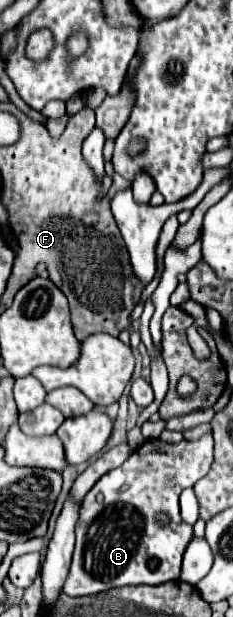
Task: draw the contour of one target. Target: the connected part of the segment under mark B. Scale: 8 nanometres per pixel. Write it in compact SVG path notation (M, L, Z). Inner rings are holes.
M211 434L197 442L181 440L179 444L147 440L119 468L101 476L79 508L75 526L77 542L63 592L77 598L117 586L179 580L183 552L193 538L193 526L183 522L179 514L179 494L195 486L195 482L209 472L211 462ZM161 510L169 512L169 526L155 522L155 514Z

